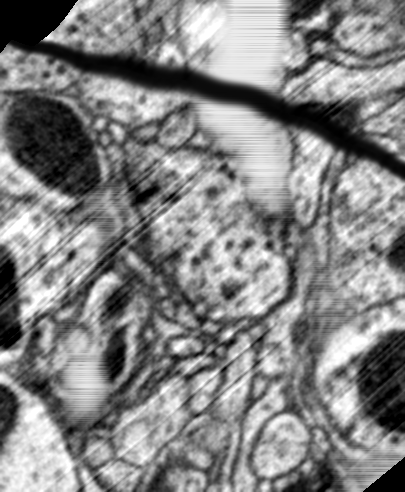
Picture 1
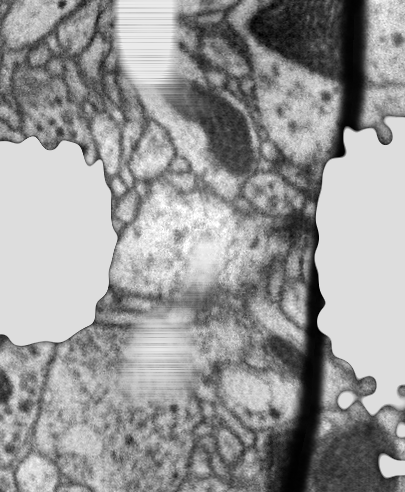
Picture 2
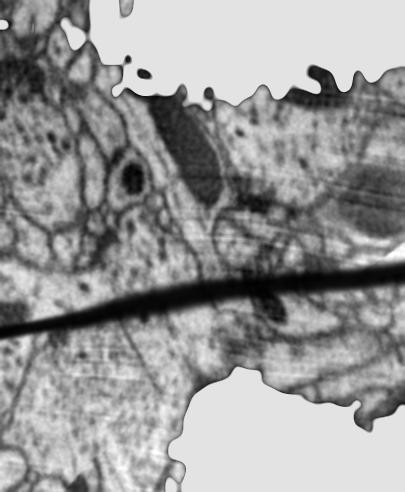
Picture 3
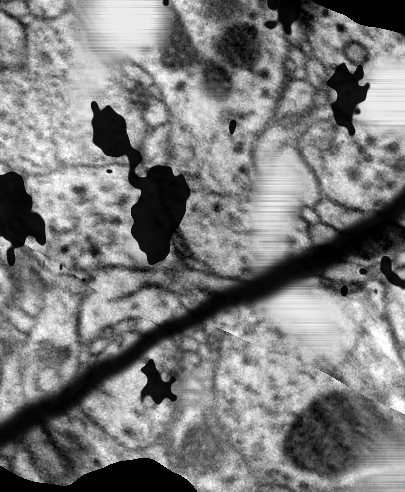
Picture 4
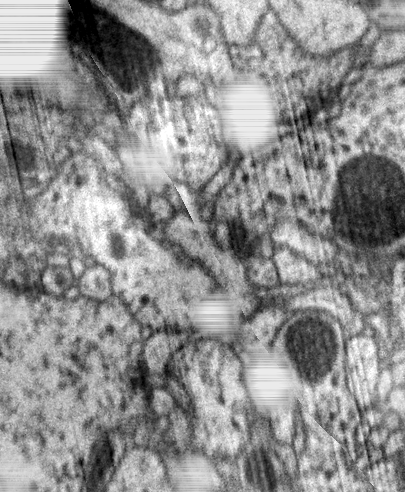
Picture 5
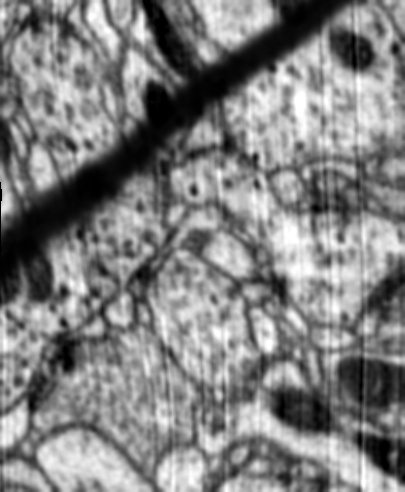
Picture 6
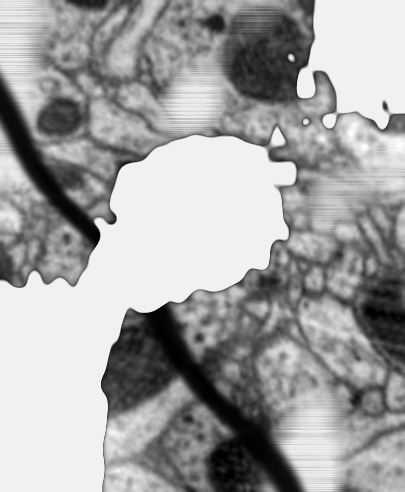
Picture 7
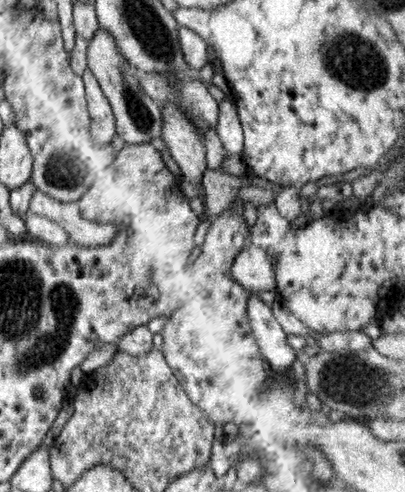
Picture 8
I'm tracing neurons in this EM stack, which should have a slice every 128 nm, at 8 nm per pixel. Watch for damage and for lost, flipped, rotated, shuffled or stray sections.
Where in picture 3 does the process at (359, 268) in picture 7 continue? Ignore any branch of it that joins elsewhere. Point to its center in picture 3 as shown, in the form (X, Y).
(95, 174)

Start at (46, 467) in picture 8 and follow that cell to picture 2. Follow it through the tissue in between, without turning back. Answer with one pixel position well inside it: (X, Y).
(38, 478)

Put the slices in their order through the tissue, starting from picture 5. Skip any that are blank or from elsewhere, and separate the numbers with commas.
5, 6, 8, 4, 3, 2, 1, 7

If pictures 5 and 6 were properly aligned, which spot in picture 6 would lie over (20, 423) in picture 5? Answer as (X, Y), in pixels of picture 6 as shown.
(343, 25)

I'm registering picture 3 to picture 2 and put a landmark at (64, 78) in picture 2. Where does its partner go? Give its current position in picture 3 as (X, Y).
(44, 104)

